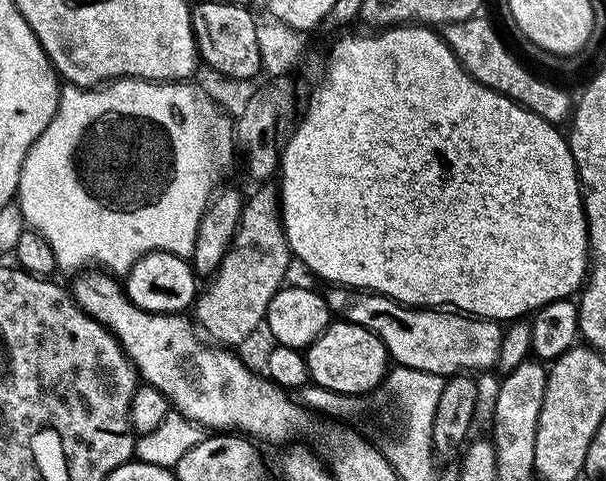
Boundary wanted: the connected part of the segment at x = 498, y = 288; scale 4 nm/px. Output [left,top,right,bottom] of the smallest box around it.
[280,23,590,323]

